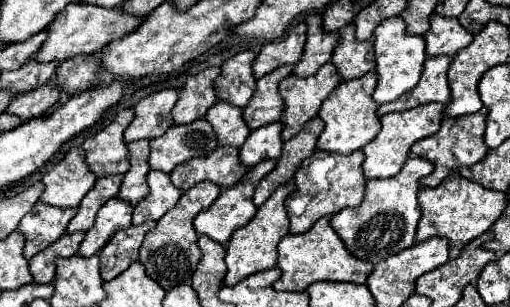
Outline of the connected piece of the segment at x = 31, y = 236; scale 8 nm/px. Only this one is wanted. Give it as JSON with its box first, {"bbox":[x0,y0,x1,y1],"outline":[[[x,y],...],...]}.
{"bbox":[17,201,75,261],"outline":[[[37,201],[33,211],[29,211],[17,231],[25,237],[23,257],[29,261],[33,255],[43,251],[47,245],[55,243],[67,229],[67,223],[75,217],[75,209],[61,209]]]}

